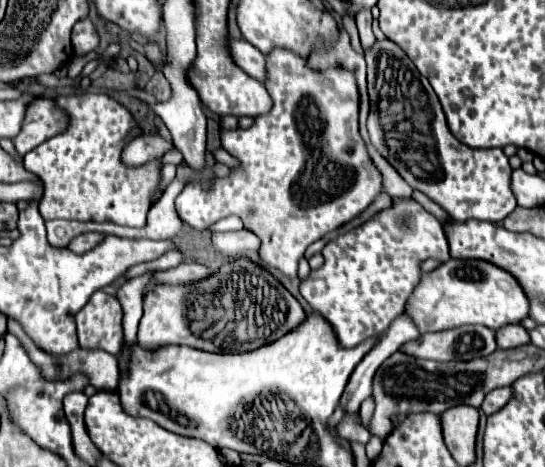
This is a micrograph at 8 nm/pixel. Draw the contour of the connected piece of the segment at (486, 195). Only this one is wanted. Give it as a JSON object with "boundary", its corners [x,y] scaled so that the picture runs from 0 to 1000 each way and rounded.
{"boundary":[[[701,84],[675,101],[668,109],[672,135],[675,135],[675,182],[679,182],[679,251],[675,251],[675,281],[679,298],[690,310],[690,319],[734,366],[734,375],[745,383],[745,392],[756,405],[774,409],[785,418],[796,435],[804,435],[833,473],[859,473],[859,469],[877,469],[877,473],[921,473],[928,460],[936,460],[947,448],[947,418],[936,400],[936,375],[939,358],[932,349],[932,336],[925,332],[921,319],[866,319],[851,306],[844,306],[822,276],[818,251],[811,242],[807,216],[800,203],[774,203],[771,212],[756,203],[756,182],[789,182],[782,165],[771,161],[763,139],[749,126],[734,101],[716,88]]]}

